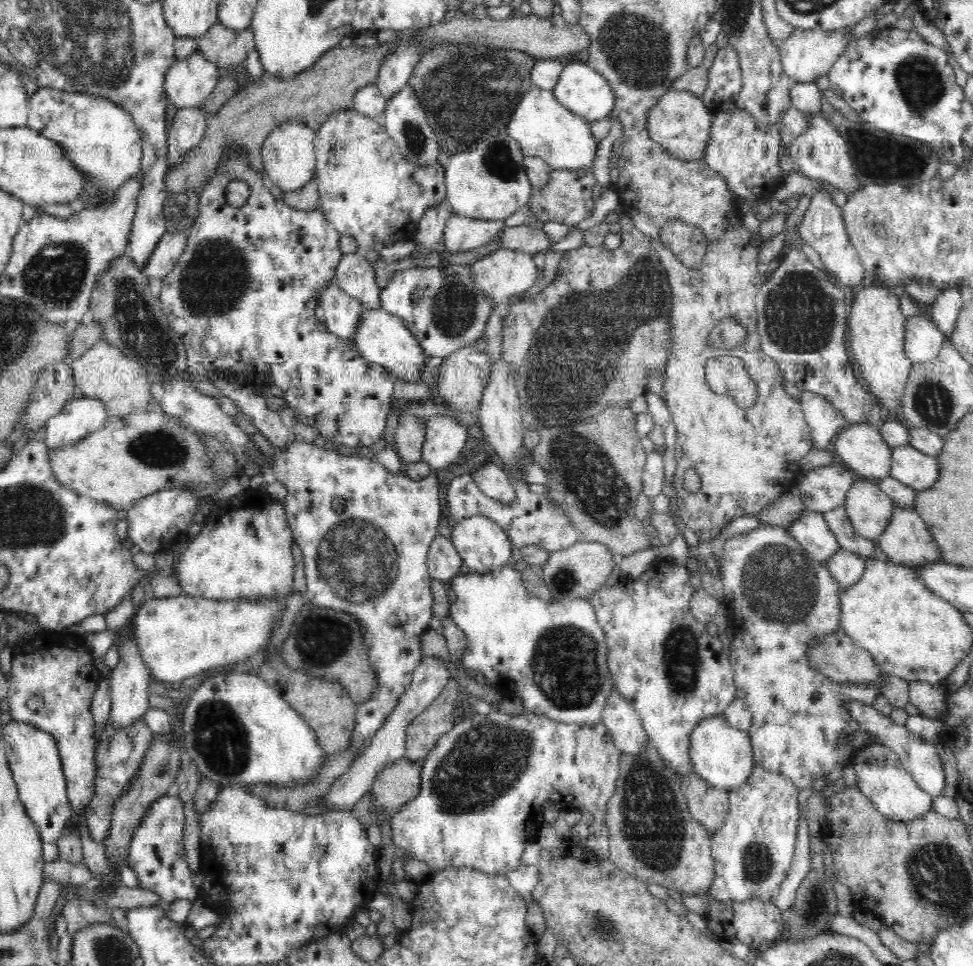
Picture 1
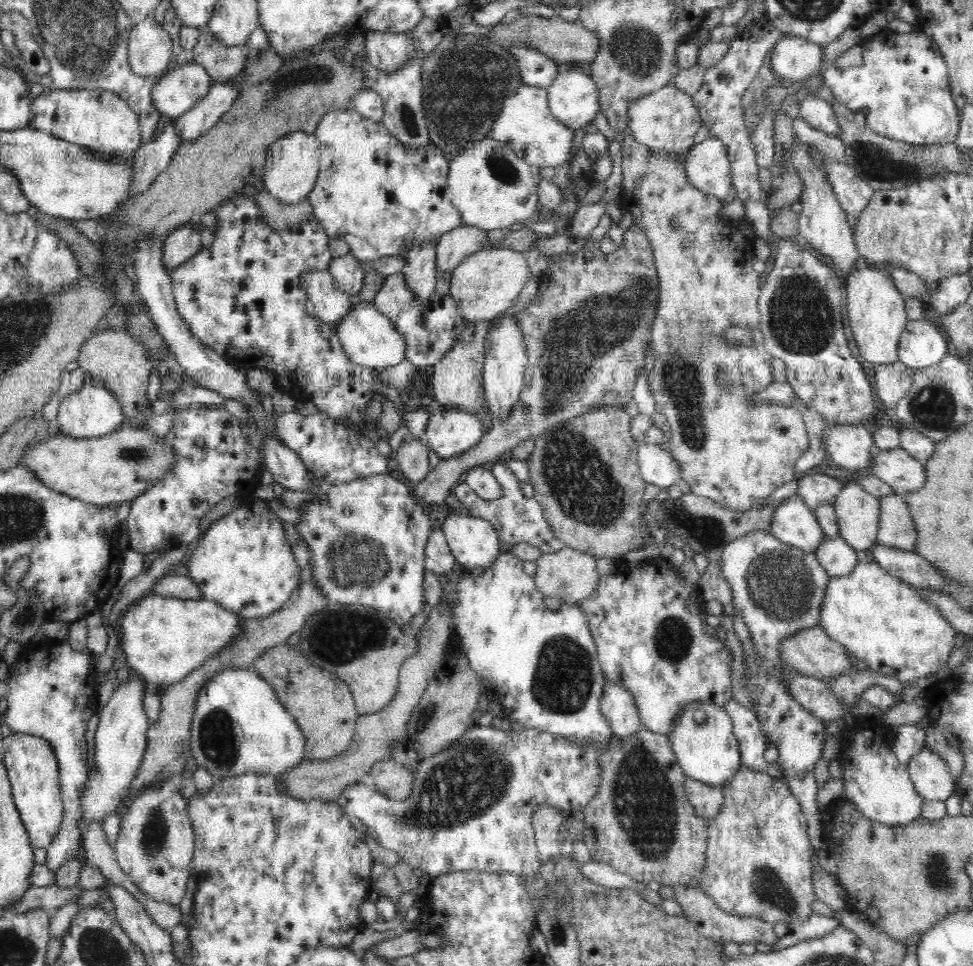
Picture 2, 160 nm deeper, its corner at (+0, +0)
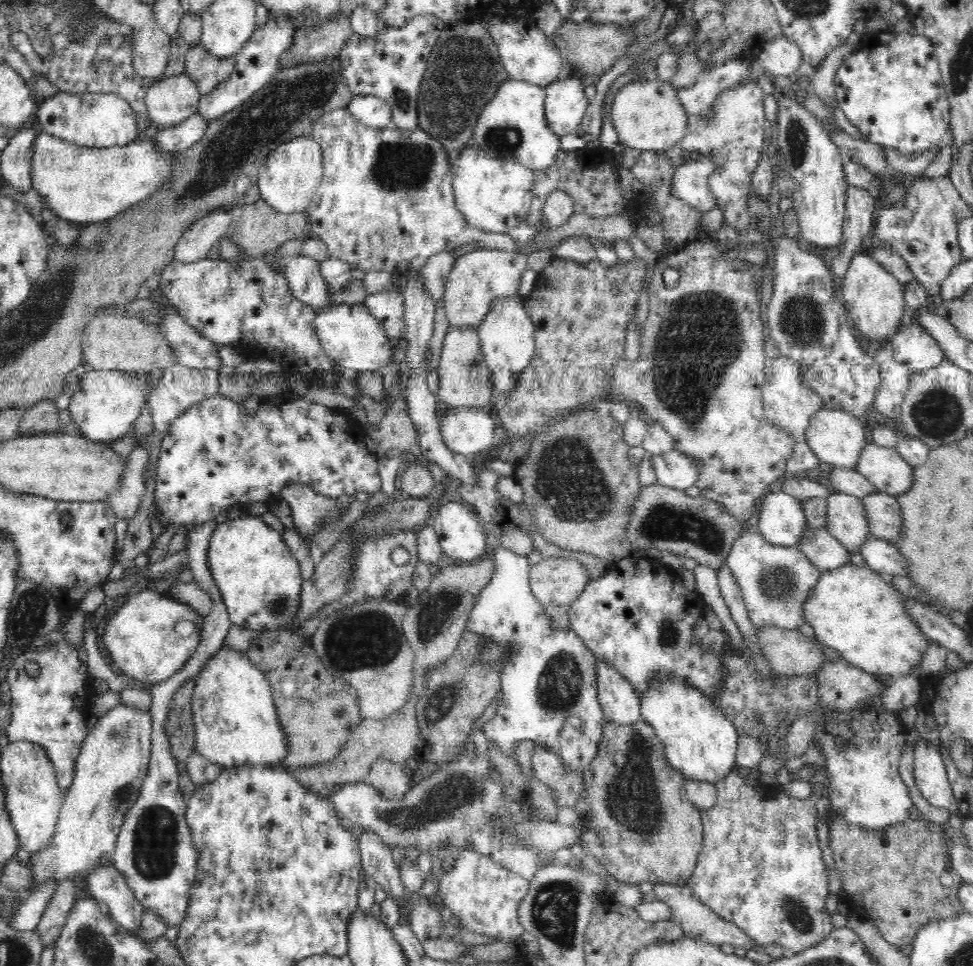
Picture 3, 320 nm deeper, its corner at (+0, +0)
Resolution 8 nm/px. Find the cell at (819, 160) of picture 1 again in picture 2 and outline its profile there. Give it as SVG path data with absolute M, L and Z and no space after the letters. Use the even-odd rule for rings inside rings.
M828 161L822 164L822 167L826 171L828 183L832 185L840 206L846 211L848 224L854 233L858 216L872 200L875 190L848 164Z

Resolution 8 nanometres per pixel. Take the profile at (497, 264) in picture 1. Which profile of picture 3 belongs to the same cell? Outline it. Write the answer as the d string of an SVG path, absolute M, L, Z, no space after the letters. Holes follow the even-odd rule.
M480 248L456 258L443 296L449 326L477 327L498 298L519 296L520 278L528 268L528 257L494 248Z

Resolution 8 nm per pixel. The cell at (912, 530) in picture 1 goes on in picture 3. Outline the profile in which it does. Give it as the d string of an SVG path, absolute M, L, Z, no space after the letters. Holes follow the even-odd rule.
M882 492L872 493L863 498L863 504L871 537L891 543L900 539L904 520L902 509L895 495Z

